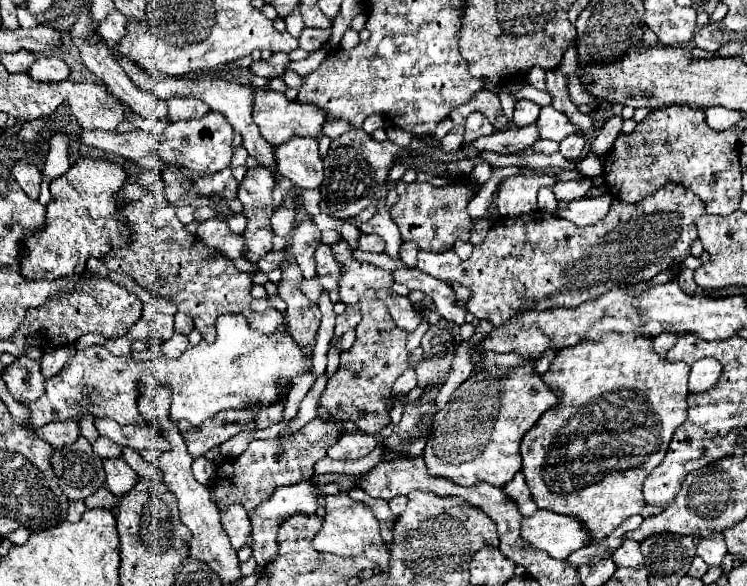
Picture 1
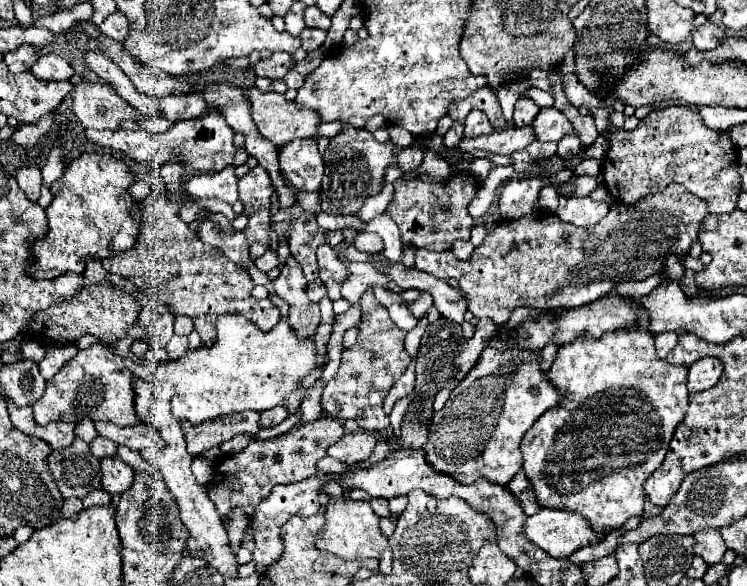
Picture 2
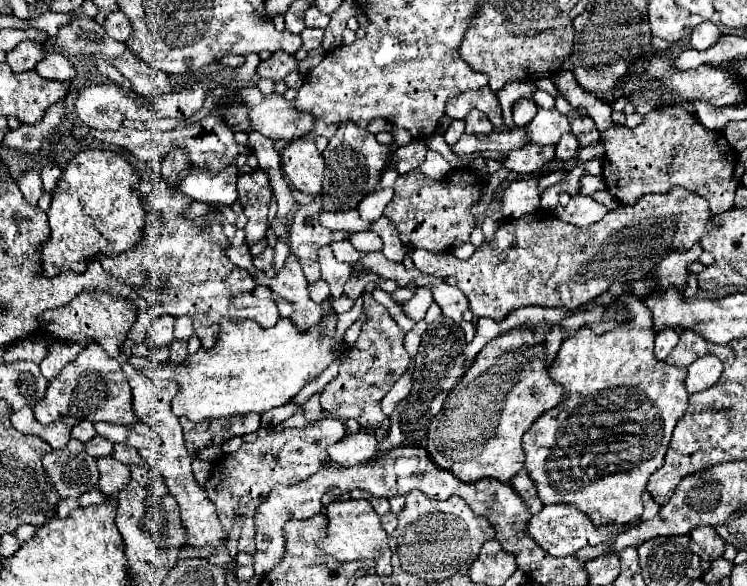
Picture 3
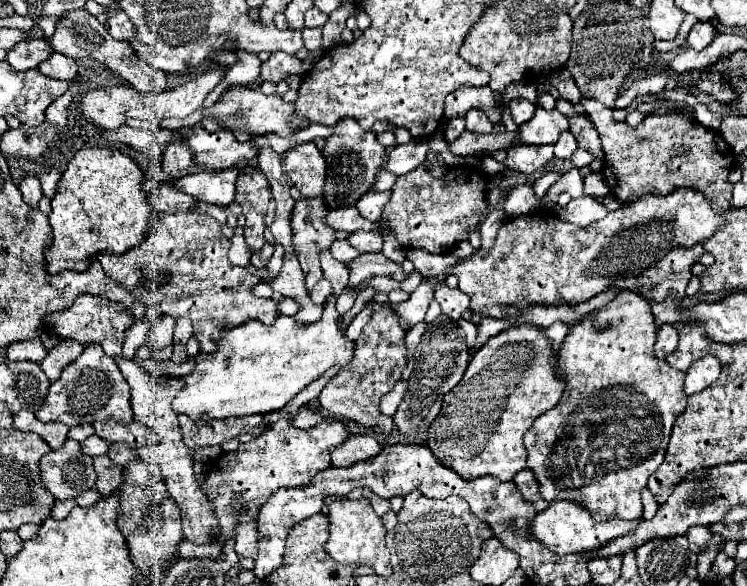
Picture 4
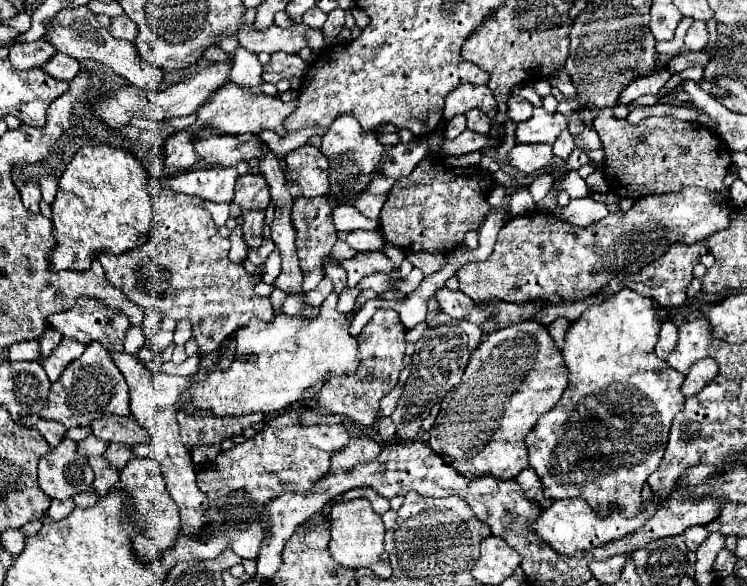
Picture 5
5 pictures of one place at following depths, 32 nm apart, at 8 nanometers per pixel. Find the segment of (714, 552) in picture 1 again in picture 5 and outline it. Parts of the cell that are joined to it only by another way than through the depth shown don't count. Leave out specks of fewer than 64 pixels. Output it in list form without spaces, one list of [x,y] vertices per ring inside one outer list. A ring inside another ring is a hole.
[[[698,526],[698,528],[688,528],[686,532],[682,532],[682,540],[686,542],[686,546],[688,546],[688,550],[696,550],[698,548],[698,544],[706,538],[706,530],[704,530],[704,526]]]

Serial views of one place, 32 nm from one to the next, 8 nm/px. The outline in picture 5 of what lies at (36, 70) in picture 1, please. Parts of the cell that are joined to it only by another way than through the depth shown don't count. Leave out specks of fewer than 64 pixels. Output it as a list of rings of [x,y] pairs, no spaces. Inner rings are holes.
[[[56,52],[44,66],[44,72],[58,78],[58,80],[66,80],[66,82],[72,82],[72,78],[80,72],[80,64],[76,58],[72,56],[66,56],[66,54],[60,54]]]

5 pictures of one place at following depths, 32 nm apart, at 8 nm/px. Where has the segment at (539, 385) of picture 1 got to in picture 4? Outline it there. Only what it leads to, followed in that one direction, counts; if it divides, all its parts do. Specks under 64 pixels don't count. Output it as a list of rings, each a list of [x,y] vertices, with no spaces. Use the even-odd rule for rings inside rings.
[[[536,324],[510,326],[504,332],[492,336],[480,350],[472,354],[468,370],[464,372],[464,378],[458,382],[458,386],[444,396],[442,410],[428,430],[426,446],[438,456],[438,460],[442,460],[442,464],[454,468],[466,480],[480,476],[512,480],[520,470],[526,468],[526,448],[522,442],[524,434],[538,416],[558,404],[566,388],[564,380],[554,370],[556,364],[558,354],[552,350],[552,342],[544,328]]]

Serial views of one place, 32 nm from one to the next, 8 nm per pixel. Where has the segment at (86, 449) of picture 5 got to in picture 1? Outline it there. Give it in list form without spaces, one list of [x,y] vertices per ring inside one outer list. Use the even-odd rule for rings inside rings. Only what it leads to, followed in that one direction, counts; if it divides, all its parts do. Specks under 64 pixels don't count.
[[[102,436],[92,444],[92,450],[94,450],[94,454],[98,454],[100,458],[118,458],[118,456],[120,456],[118,444],[114,444],[114,442],[110,442],[110,440],[102,438]]]

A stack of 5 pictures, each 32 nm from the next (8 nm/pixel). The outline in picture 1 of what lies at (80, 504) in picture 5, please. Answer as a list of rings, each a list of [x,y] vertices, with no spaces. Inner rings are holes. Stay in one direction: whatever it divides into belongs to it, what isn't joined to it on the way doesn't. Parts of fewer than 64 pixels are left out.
[[[98,488],[92,496],[88,496],[88,498],[84,500],[86,508],[114,508],[116,502],[118,502],[118,500],[114,498],[114,494],[106,492],[104,488]]]

